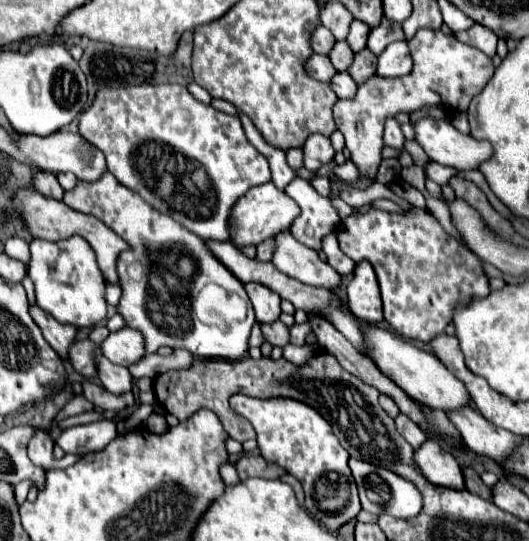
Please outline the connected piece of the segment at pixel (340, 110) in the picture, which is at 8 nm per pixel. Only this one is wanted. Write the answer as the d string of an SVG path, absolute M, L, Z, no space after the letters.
M419 29L409 41L409 49L413 55L413 71L409 75L393 79L375 75L359 85L353 99L341 99L333 107L337 129L345 135L347 149L351 151L351 159L359 167L361 175L367 173L375 177L377 173L383 147L383 125L387 117L395 117L397 113L413 113L423 107L467 111L471 99L491 81L495 71L491 57L477 47L461 43L455 35L445 35L439 29Z

